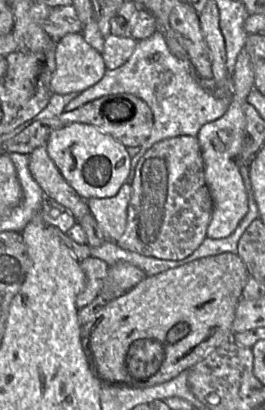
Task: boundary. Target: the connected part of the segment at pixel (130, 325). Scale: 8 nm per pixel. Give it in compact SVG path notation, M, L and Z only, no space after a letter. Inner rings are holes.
M223 252L191 261L182 266L171 268L164 272L148 276L122 296L108 302L99 310L91 321L81 327L81 342L92 374L102 386L145 388L168 382L182 371L190 369L201 361L208 353L226 344L233 337L232 322L242 291L248 279L245 263L235 252Z

